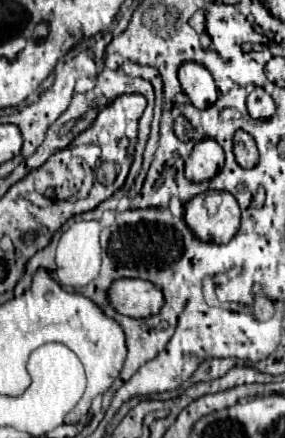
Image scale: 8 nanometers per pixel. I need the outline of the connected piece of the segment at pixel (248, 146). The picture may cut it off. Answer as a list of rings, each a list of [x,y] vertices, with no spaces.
[[[238,130],[234,134],[234,156],[236,156],[236,162],[242,166],[242,168],[254,168],[256,162],[258,162],[258,148],[256,148],[256,142],[254,138],[244,132],[244,130]]]

